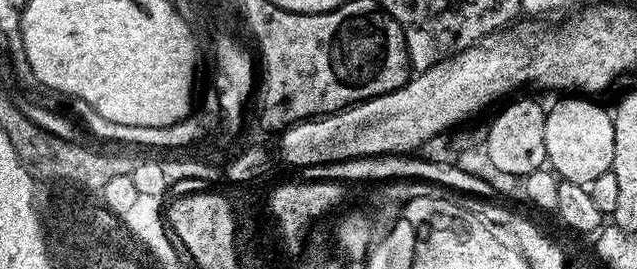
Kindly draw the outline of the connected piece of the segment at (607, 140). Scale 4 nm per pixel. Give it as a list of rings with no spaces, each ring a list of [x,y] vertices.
[[[565,98],[562,104],[548,109],[543,138],[547,142],[545,159],[561,180],[592,186],[611,171],[615,158],[615,126],[610,109],[600,108],[589,98]]]

